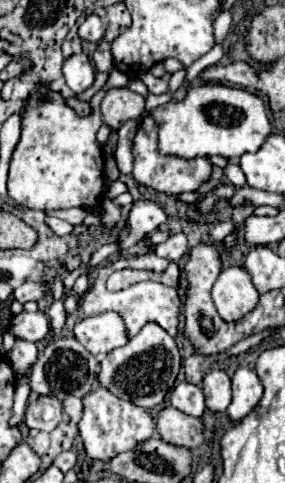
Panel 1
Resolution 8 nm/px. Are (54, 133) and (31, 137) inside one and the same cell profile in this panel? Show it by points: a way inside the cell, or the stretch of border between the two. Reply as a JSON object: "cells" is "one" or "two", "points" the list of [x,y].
{"cells":"one","points":[[39,123]]}

